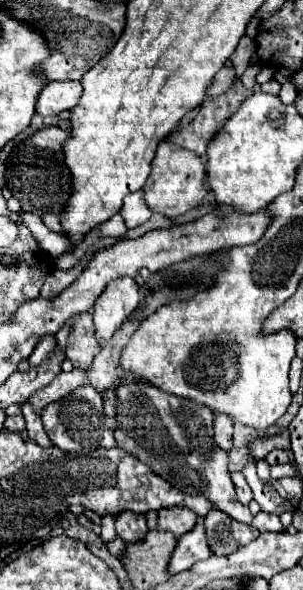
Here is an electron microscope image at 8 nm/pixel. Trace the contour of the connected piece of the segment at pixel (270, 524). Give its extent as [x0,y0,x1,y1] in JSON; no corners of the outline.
[252,511,284,531]

